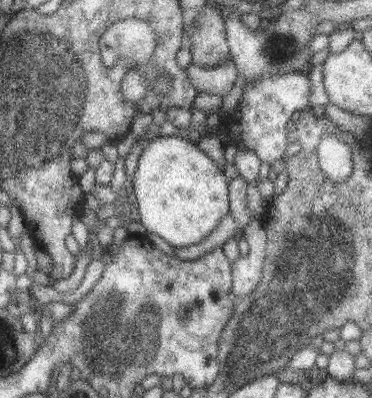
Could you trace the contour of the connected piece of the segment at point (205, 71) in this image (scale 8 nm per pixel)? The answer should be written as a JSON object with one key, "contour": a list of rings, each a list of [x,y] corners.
{"contour":[[[230,58],[210,68],[202,68],[189,63],[185,68],[185,75],[197,92],[216,95],[220,98],[231,91],[237,77]]]}

